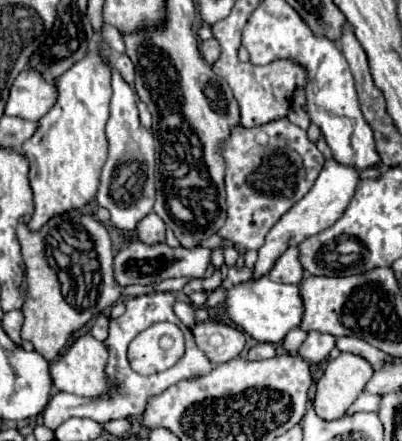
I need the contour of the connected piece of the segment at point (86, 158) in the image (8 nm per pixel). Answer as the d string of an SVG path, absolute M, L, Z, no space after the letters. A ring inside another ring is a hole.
M97 49L89 51L55 81L55 87L55 105L39 119L33 137L23 143L23 153L31 165L29 181L35 209L29 217L29 229L33 231L41 229L51 217L89 203L97 193L101 167L107 161L105 123L111 101L111 67Z

